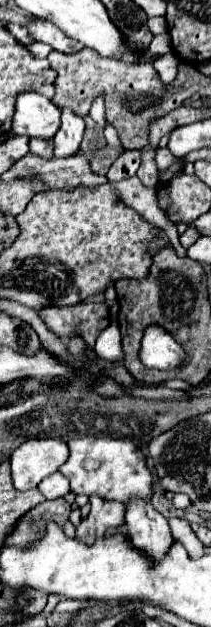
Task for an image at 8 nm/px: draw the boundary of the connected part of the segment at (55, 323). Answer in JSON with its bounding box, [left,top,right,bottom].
[39,304,109,348]

